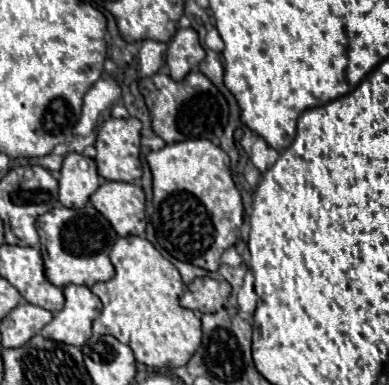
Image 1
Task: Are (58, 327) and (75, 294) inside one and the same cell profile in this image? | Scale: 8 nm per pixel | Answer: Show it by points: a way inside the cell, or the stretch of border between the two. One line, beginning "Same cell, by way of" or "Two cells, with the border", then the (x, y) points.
Same cell, by way of (74, 315)

